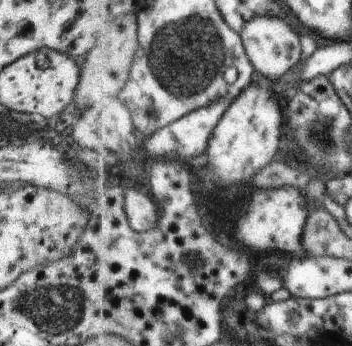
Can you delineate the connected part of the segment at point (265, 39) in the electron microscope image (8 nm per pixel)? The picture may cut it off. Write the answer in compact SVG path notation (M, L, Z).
M256 16L246 24L241 35L245 40L245 46L250 60L254 62L257 73L264 74L268 78L282 78L293 68L296 68L302 60L302 42L300 35L295 32L294 26L278 16Z

